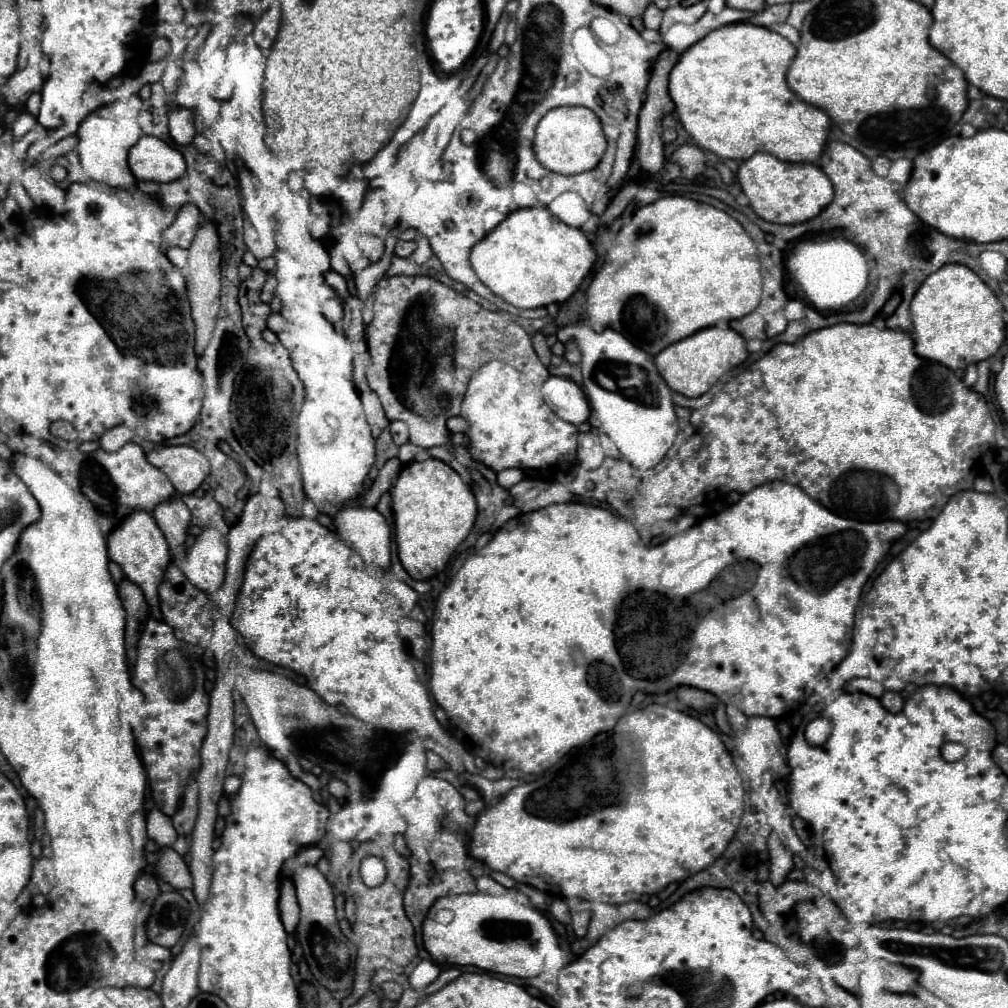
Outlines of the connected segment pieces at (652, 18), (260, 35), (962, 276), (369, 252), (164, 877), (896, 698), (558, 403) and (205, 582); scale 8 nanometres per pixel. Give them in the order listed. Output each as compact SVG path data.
M650 4L650 6L646 8L642 20L644 20L644 26L646 26L648 30L656 30L656 32L658 32L658 30L660 30L660 24L662 24L662 12L660 12L654 4Z
M266 12L262 18L258 18L252 28L252 38L256 46L262 50L270 48L276 40L278 26L280 26L280 12Z
M946 264L934 274L930 274L918 288L912 306L910 316L914 322L914 340L916 340L916 352L922 358L938 360L950 368L966 368L972 362L980 362L988 356L992 356L1000 344L1004 342L1004 306L994 294L994 290L968 266L964 264Z
M364 234L364 244L362 244L364 256L368 256L372 262L378 260L384 254L384 240L374 236L374 234Z
M172 848L160 850L158 862L154 864L152 874L156 878L160 878L162 882L168 882L176 890L190 888L190 884L192 884L192 878L190 878L190 872L188 872L184 860Z
M884 692L884 696L880 698L880 702L882 702L882 706L888 710L888 712L892 712L892 714L898 714L898 712L902 712L902 706L904 706L904 698L902 698L902 694L898 694L898 692Z
M548 378L542 384L542 396L554 414L570 424L580 426L590 418L590 402L582 388L570 378Z
M204 526L194 544L178 558L178 566L196 588L216 592L224 580L226 552L226 536L214 526Z

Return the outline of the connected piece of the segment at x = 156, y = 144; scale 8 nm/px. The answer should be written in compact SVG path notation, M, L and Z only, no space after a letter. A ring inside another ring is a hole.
M142 136L128 150L128 168L136 180L168 182L184 174L186 162L182 154L170 148L164 140Z

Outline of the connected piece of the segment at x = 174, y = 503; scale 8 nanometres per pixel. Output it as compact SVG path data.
M170 496L168 500L162 500L160 504L154 506L152 516L154 516L156 524L160 526L160 530L164 532L166 540L170 542L172 550L180 552L184 536L186 536L188 522L190 522L190 510L182 502L182 498Z

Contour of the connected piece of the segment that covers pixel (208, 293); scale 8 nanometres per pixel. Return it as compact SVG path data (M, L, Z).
M202 224L194 236L192 246L188 248L188 266L186 266L186 290L188 290L188 304L192 310L192 320L196 326L194 332L194 354L202 358L218 314L220 306L220 252L218 252L218 238L212 224Z

